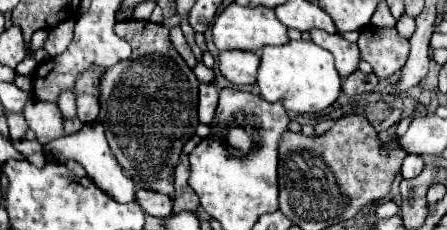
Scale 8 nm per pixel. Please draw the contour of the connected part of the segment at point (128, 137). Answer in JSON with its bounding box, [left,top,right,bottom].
[99,20,199,198]

